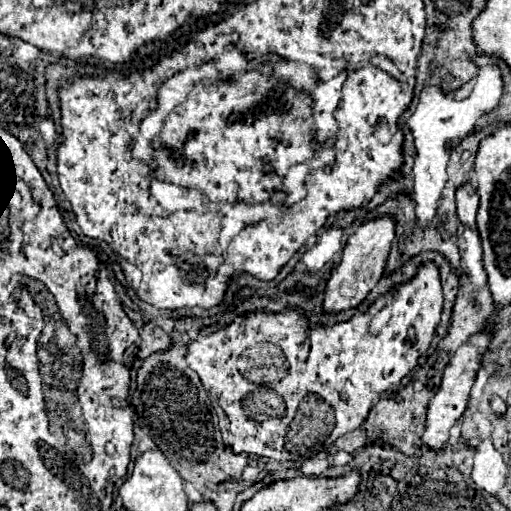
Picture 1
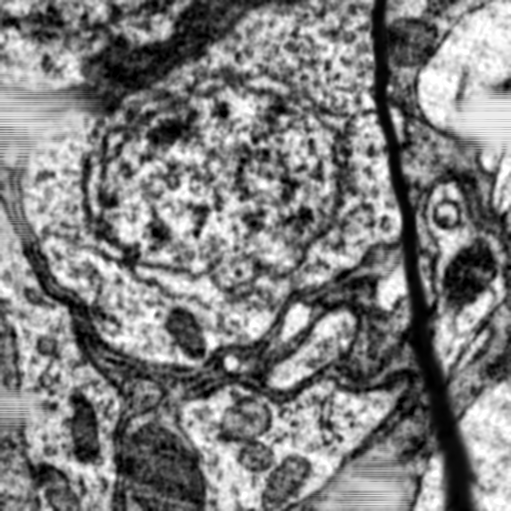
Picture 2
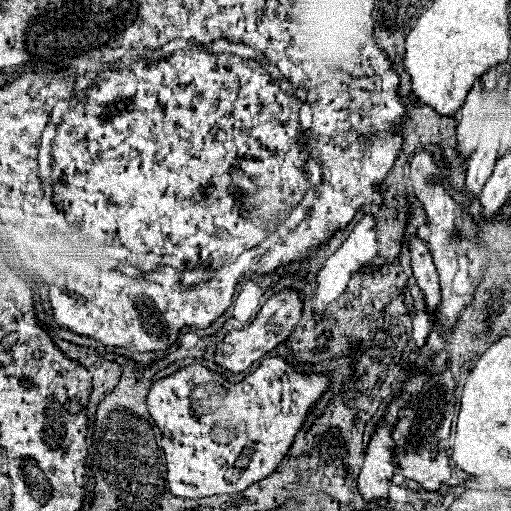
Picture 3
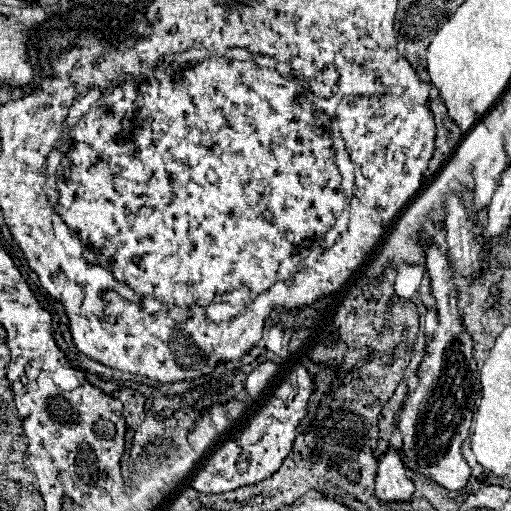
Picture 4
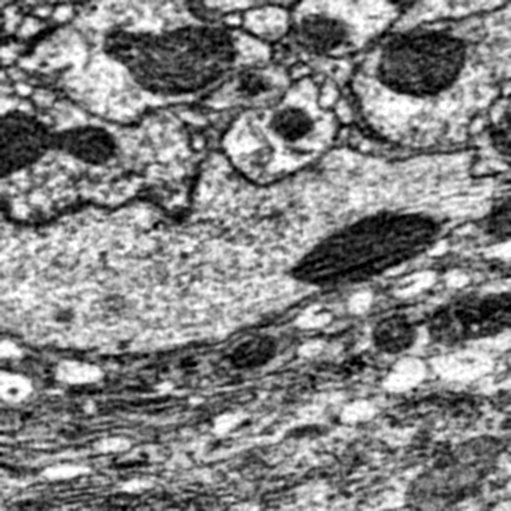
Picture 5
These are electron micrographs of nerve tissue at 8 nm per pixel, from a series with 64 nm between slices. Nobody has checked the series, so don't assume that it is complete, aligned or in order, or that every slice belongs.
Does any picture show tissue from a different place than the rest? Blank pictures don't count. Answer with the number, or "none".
5

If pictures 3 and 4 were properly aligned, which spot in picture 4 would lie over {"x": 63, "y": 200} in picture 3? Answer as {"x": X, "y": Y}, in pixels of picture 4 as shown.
{"x": 84, "y": 219}

